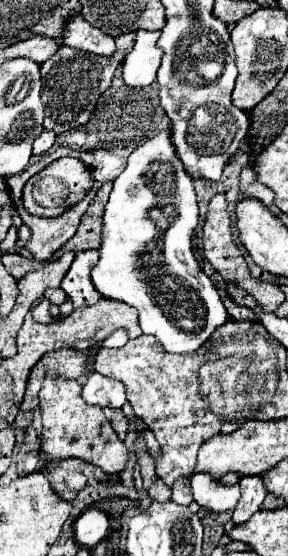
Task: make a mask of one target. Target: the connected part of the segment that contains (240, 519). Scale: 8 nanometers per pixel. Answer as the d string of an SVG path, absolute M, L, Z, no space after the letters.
M242 477L240 479L240 491L242 491L242 497L240 497L240 501L232 513L234 525L248 521L260 509L260 505L264 503L264 497L268 493L262 485L262 477Z

